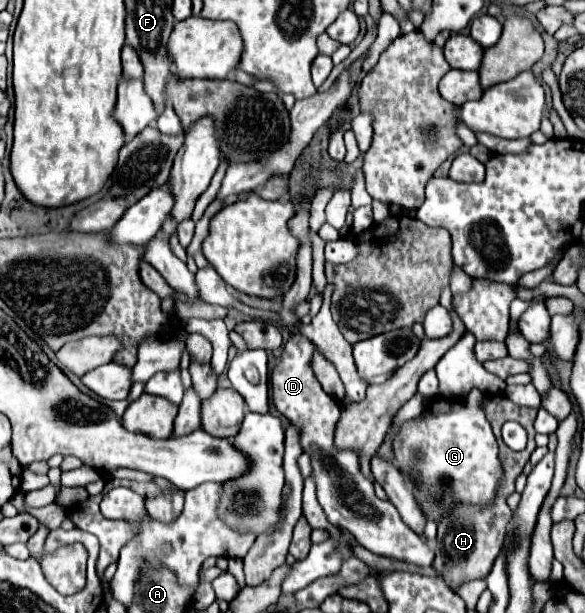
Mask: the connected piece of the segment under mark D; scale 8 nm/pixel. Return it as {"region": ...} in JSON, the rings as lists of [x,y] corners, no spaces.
{"region":[[[303,335],[289,337],[289,341],[283,345],[279,363],[271,371],[271,401],[277,411],[301,431],[299,443],[303,453],[311,457],[311,477],[315,479],[317,501],[327,515],[327,521],[339,529],[349,531],[361,547],[377,555],[403,559],[415,565],[431,565],[431,547],[401,521],[393,503],[383,501],[375,495],[373,483],[361,473],[359,451],[335,447],[333,435],[341,415],[341,405],[335,397],[327,395],[321,383],[315,379],[311,367],[313,349],[313,343],[309,343],[309,339],[305,339]]]}

